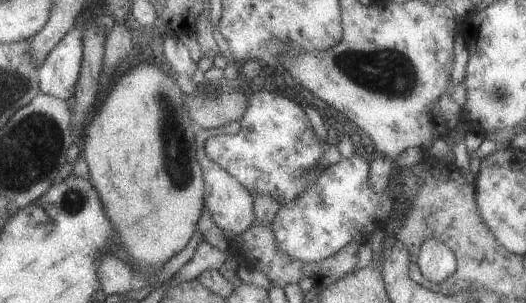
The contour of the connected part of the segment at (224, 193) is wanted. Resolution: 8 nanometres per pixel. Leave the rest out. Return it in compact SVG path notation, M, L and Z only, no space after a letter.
M231 122L226 126L211 129L201 128L197 131L198 154L206 181L205 205L211 213L214 223L223 231L223 235L229 243L235 241L235 238L249 230L256 222L256 199L254 192L247 189L234 175L230 174L230 171L223 169L214 159L211 159L206 148L206 143L209 138L214 138L221 134L236 134L241 130L241 122Z

